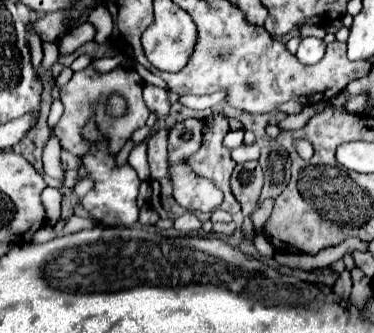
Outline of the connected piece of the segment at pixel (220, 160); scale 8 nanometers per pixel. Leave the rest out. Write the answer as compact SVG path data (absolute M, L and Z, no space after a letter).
M213 114L205 120L207 128L203 132L203 146L187 160L187 164L197 176L205 176L225 194L221 210L237 214L241 210L241 204L235 200L229 188L229 178L235 162L229 156L231 150L223 146L223 136L229 132L229 122L225 120L225 114Z

